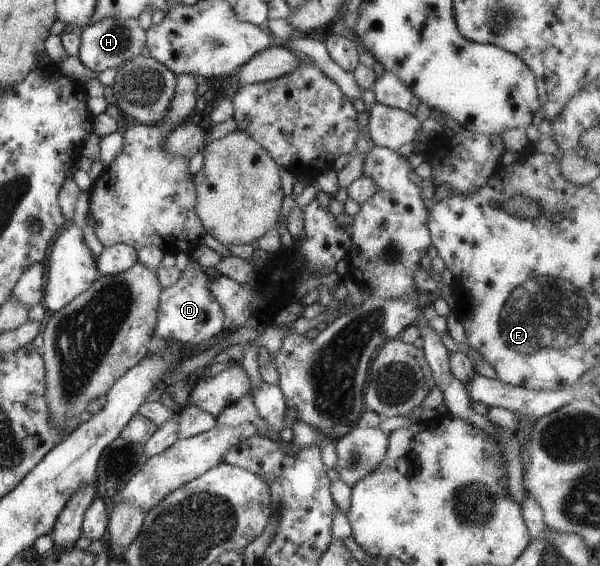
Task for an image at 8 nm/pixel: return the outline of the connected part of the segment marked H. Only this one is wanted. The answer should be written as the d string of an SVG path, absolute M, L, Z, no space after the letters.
M104 17L104 19L87 26L82 33L79 33L79 37L81 45L78 59L85 68L100 73L108 68L117 68L138 57L147 47L148 33L142 29L138 18L112 19L112 17Z

